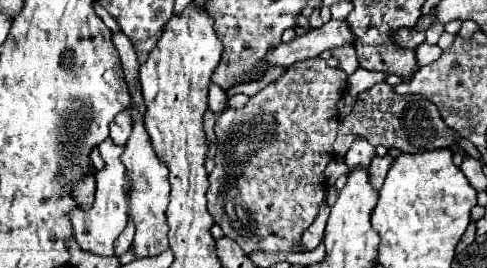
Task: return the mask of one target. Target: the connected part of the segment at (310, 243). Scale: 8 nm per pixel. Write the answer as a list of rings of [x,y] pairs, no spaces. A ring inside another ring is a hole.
[[[331,187],[329,191],[327,191],[327,201],[323,203],[323,209],[319,211],[319,217],[315,219],[315,223],[303,233],[303,237],[301,237],[301,247],[305,249],[305,251],[313,251],[319,243],[321,243],[321,239],[323,239],[323,231],[325,231],[325,225],[327,225],[327,217],[329,217],[329,209],[331,209],[331,205],[335,203],[335,199],[337,199],[337,191],[335,191],[335,187]]]

